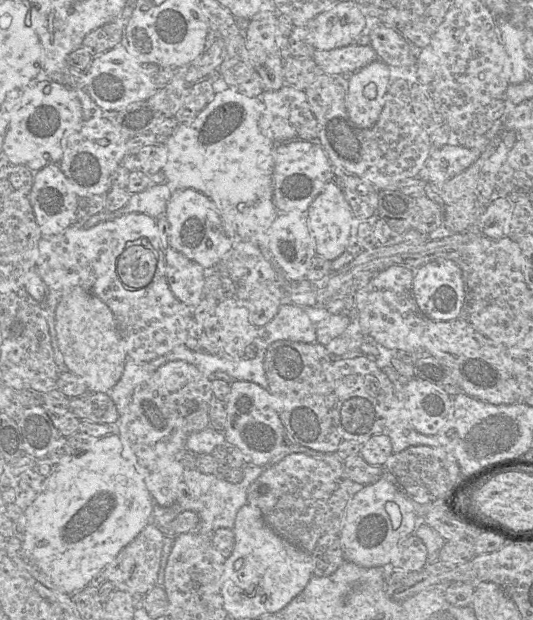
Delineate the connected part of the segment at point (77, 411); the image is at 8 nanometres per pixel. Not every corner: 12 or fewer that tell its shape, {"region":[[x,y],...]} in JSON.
{"region":[[107,393],[70,398],[80,420],[115,424],[118,412]]}

